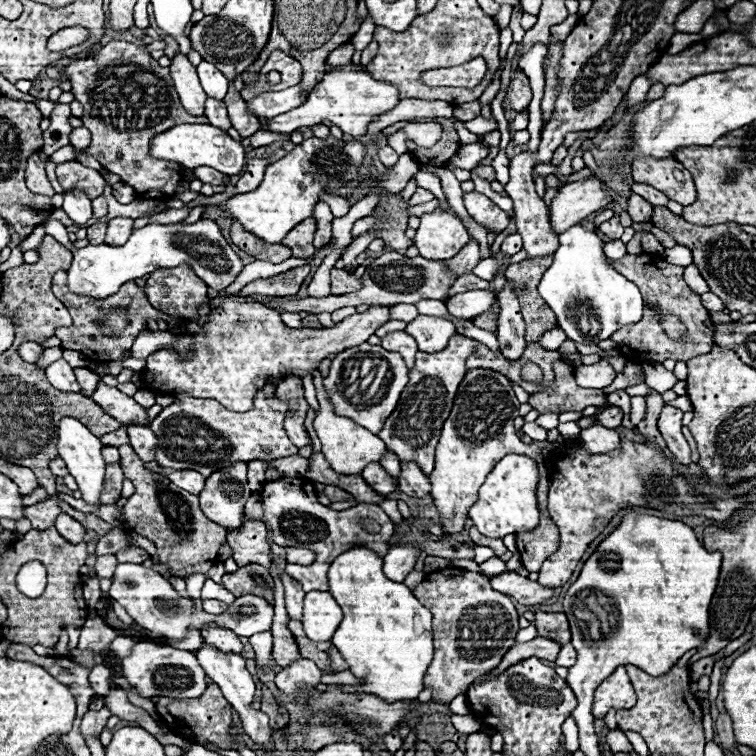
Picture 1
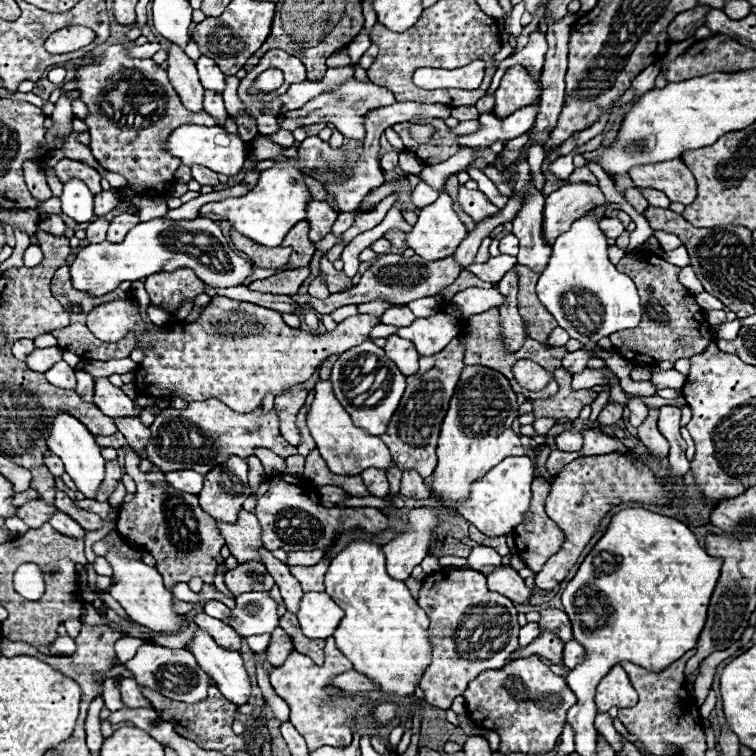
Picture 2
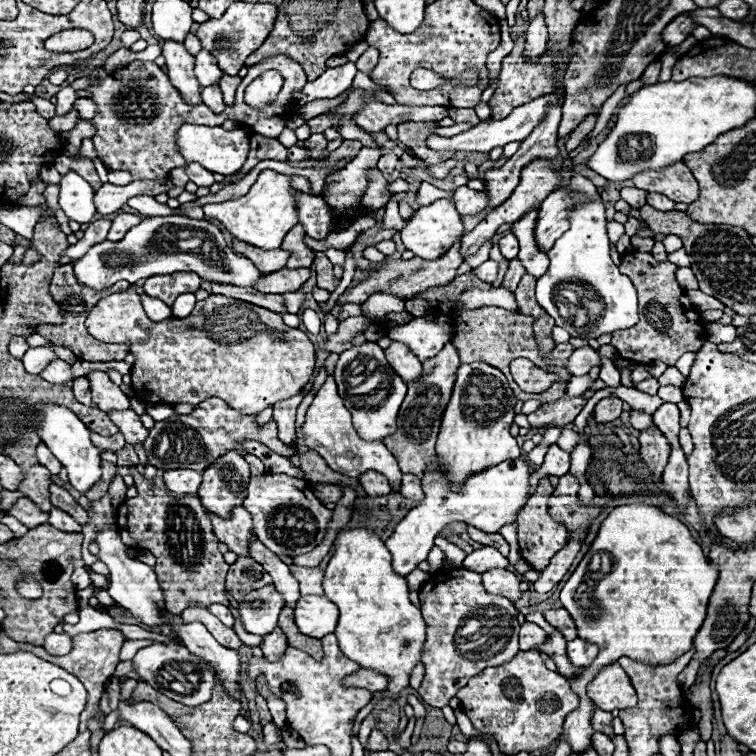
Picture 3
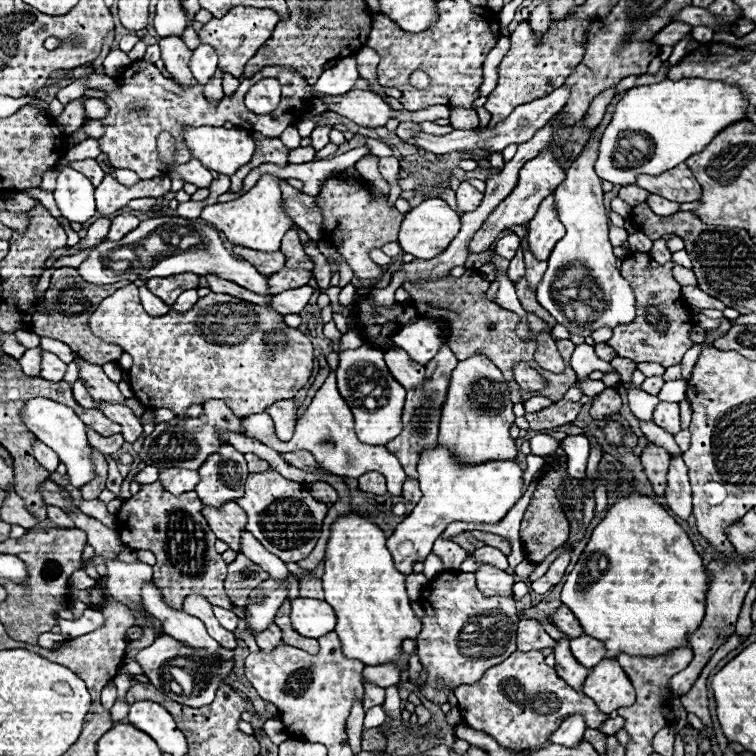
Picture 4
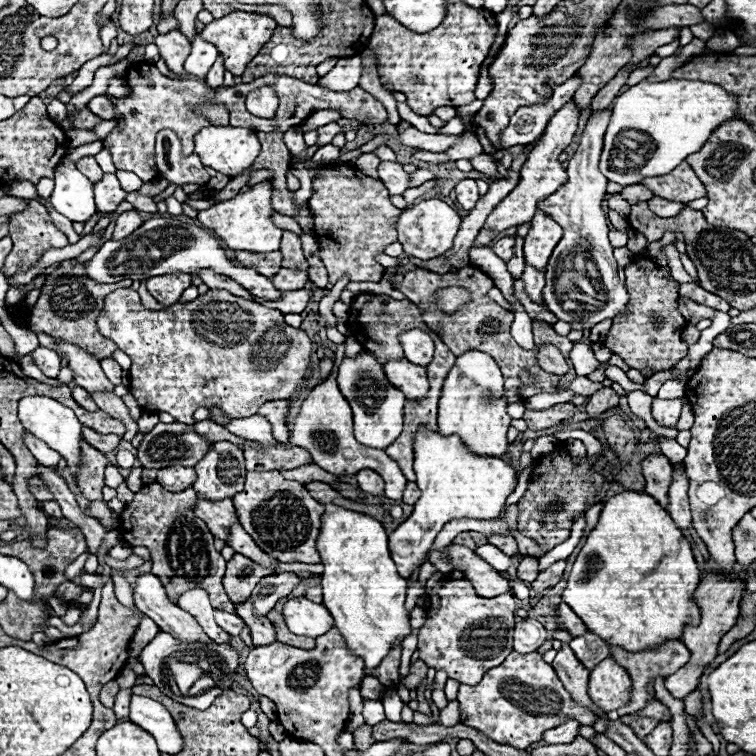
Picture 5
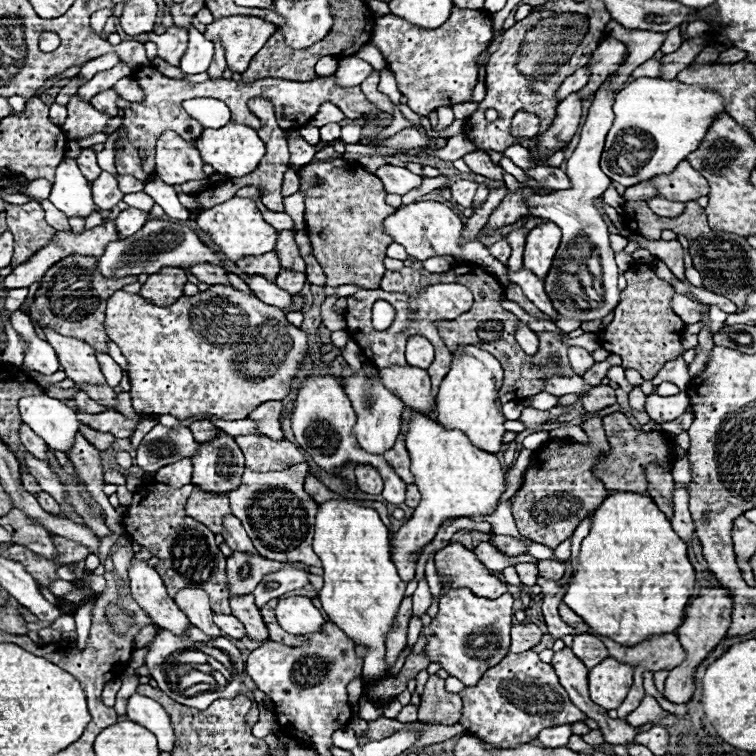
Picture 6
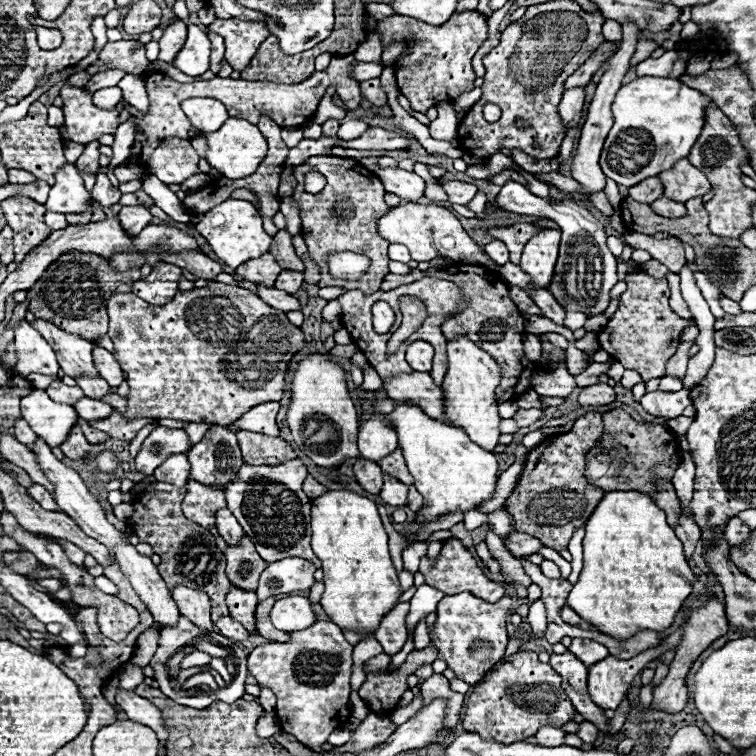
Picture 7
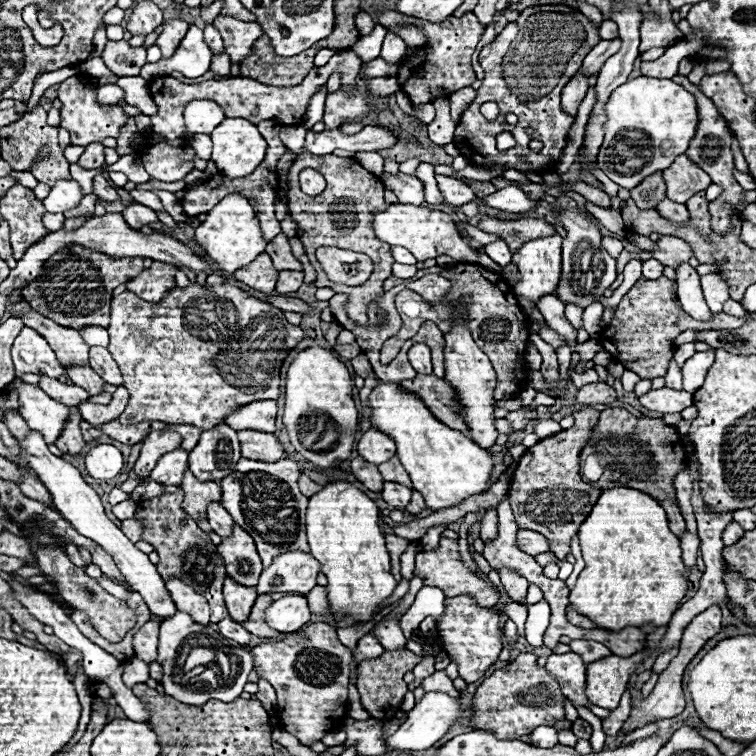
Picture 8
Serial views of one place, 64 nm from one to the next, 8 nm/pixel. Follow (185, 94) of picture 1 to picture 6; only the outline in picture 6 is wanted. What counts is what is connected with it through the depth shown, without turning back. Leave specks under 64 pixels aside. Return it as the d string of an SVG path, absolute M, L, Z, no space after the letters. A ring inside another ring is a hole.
M170 26L164 34L156 36L154 32L148 33L148 40L156 42L158 56L166 60L172 66L180 64L180 56L184 56L184 50L188 46L188 32L180 26Z

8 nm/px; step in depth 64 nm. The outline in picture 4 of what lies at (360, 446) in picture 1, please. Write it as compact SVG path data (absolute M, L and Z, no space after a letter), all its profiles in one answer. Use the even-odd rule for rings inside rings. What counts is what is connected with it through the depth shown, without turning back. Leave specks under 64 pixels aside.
M330 372L330 376L326 378L324 386L312 398L312 402L306 408L306 412L298 418L296 428L294 428L294 436L292 436L292 440L289 440L289 442L282 442L275 436L272 418L266 412L242 418L240 424L242 424L242 430L244 430L242 434L244 436L250 436L252 440L258 440L278 453L308 450L308 452L312 452L316 456L318 464L326 472L338 474L338 476L348 476L348 478L358 478L358 476L362 476L362 472L376 470L376 472L380 472L386 478L388 494L400 496L400 492L402 492L402 484L406 480L406 474L404 474L400 462L396 460L396 456L392 456L384 446L362 444L356 438L352 412L350 412L348 404L344 402L344 398L338 394L334 372Z

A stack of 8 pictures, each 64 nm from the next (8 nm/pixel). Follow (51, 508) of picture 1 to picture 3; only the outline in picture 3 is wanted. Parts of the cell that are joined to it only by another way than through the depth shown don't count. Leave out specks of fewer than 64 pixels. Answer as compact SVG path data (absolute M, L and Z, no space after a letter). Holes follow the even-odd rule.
M28 498L16 500L10 506L10 510L6 510L4 514L12 516L12 518L18 518L28 528L36 528L36 526L40 526L40 524L44 524L48 520L48 514L46 512L40 512L40 508L34 502L30 502Z

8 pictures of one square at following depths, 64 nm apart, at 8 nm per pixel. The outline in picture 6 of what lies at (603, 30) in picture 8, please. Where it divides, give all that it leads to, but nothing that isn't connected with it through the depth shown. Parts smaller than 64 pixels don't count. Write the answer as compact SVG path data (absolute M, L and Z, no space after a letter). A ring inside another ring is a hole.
M611 20L606 25L605 32L630 48L628 60L626 60L624 68L620 68L620 74L618 74L616 80L614 80L614 88L616 88L616 90L626 82L626 78L632 74L632 70L638 68L640 62L652 58L654 52L656 52L656 50L662 46L662 42L666 40L666 34L629 30L615 20Z

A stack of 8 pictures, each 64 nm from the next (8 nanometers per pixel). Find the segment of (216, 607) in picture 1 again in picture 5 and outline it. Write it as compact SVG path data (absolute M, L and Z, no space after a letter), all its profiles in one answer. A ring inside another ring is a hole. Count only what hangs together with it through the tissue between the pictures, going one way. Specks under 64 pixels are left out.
M214 610L214 618L216 618L216 624L220 628L224 628L224 632L228 632L230 636L240 636L244 622L236 614L224 612L224 610Z

